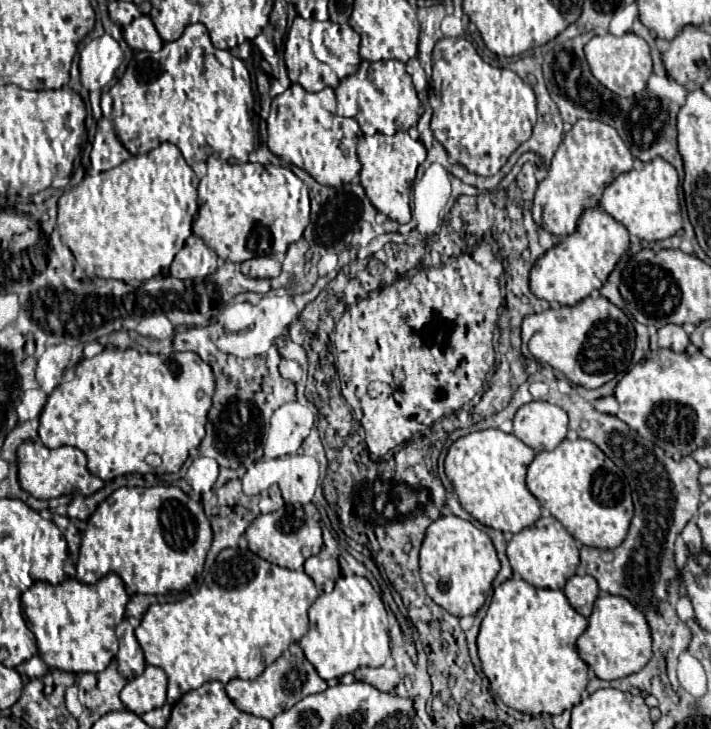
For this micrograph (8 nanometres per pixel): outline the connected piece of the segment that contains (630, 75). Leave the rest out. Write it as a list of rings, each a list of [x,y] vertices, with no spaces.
[[[626,33],[622,37],[614,37],[614,35],[596,35],[592,37],[586,47],[586,61],[590,65],[592,75],[612,93],[620,95],[620,97],[634,97],[636,93],[640,93],[648,81],[648,77],[652,75],[652,57],[650,57],[650,49],[648,43],[634,35],[634,33]]]

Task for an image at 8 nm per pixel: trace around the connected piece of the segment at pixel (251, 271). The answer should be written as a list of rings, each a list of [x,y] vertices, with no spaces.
[[[254,257],[242,263],[242,273],[248,277],[272,279],[282,273],[282,263],[276,257]]]

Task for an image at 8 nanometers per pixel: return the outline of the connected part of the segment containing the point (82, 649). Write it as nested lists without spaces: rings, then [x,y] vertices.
[[[110,573],[94,585],[78,583],[72,577],[60,585],[38,581],[22,595],[22,605],[26,625],[36,637],[42,661],[50,669],[76,675],[104,671],[116,657],[118,639],[114,629],[124,619],[129,599],[122,579]]]

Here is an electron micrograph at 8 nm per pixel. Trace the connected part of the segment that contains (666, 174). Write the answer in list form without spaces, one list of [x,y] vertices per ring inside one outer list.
[[[656,157],[644,163],[642,171],[628,171],[618,175],[602,195],[602,209],[610,213],[618,223],[622,223],[632,235],[642,241],[662,241],[682,231],[682,211],[678,199],[678,173],[676,169]]]

